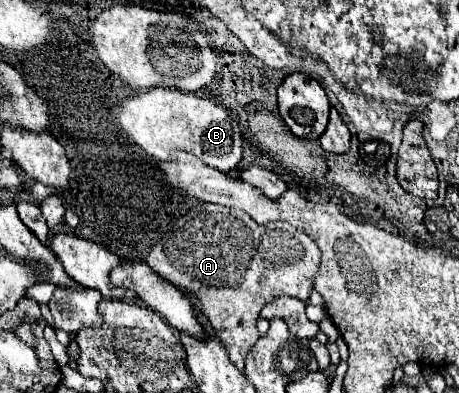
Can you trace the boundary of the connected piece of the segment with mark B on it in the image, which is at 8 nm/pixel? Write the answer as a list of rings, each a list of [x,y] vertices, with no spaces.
[[[152,88],[132,98],[120,100],[116,108],[116,124],[138,144],[142,150],[158,160],[174,160],[176,150],[198,156],[210,168],[230,172],[242,160],[244,138],[238,122],[232,120],[230,112],[212,102],[212,98],[200,98],[194,94],[180,92],[178,88]]]

